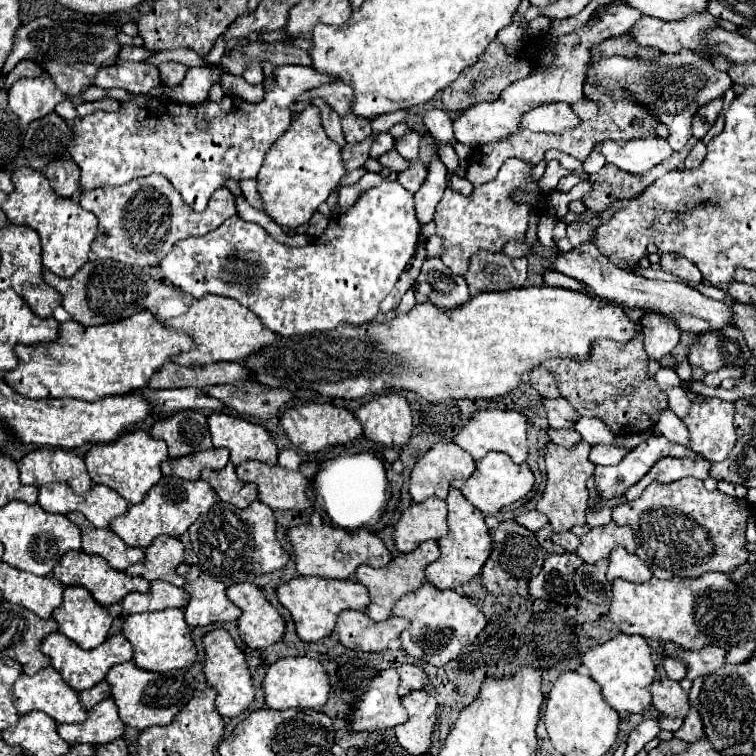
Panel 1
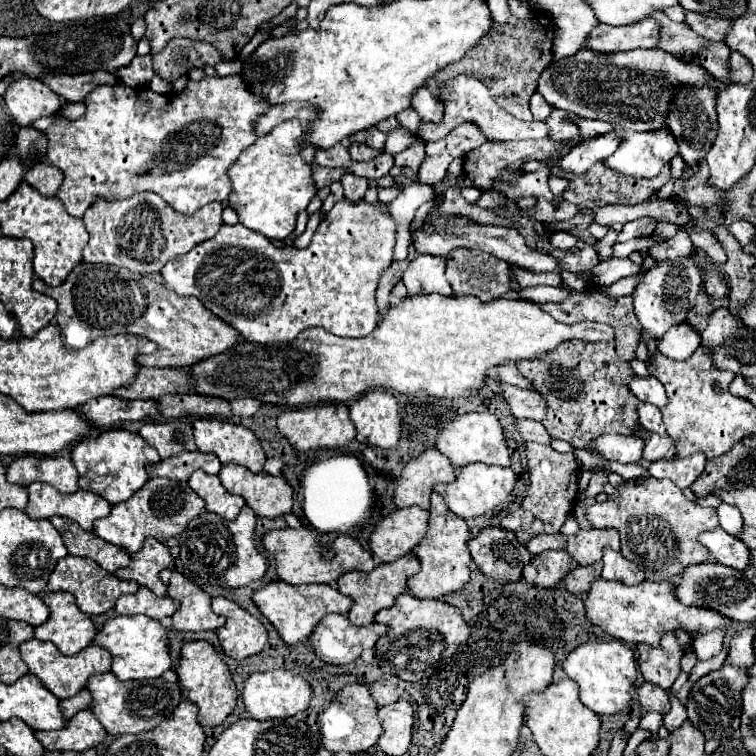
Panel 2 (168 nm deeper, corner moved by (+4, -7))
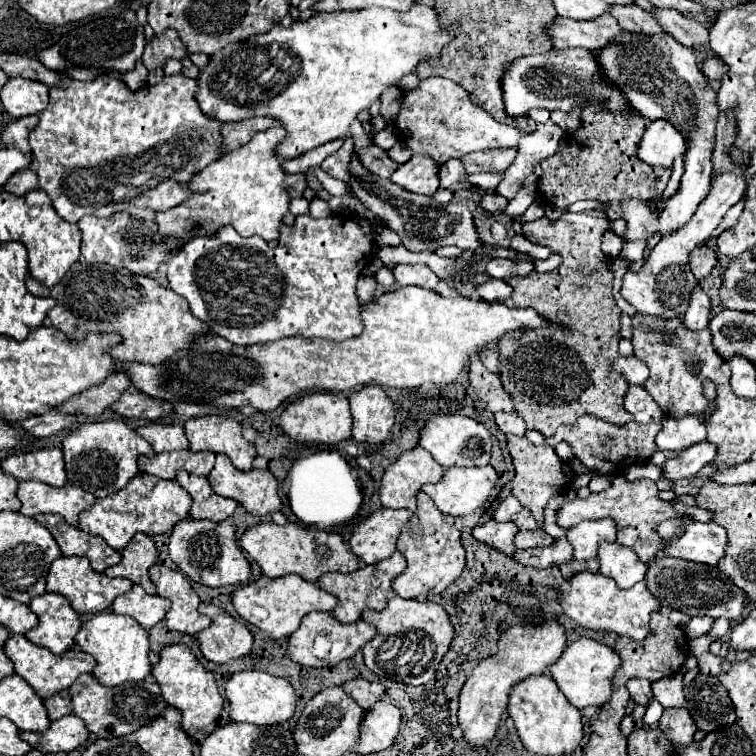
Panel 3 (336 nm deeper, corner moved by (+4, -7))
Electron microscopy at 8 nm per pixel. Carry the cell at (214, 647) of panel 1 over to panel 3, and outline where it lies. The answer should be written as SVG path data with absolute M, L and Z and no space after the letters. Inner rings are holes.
M184 644L164 646L158 654L158 662L152 664L152 676L160 684L164 702L168 706L180 710L180 714L182 714L180 728L186 734L194 734L196 730L202 730L202 728L214 724L214 720L218 718L218 714L222 710L224 700L218 692L218 686L216 686L216 680L214 680L212 672L208 672L196 660L196 656L190 652L188 646L184 646Z

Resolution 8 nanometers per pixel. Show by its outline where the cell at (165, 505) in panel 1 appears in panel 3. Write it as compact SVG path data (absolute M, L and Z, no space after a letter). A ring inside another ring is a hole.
M136 474L126 488L120 488L120 492L114 492L112 496L98 498L92 508L80 512L78 528L88 534L102 536L108 542L108 546L122 550L136 532L144 532L148 536L170 532L174 524L188 518L190 506L192 498L180 488L176 480L160 480L150 474Z

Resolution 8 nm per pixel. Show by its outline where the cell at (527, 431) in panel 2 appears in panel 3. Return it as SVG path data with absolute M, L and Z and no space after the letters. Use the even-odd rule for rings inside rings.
M494 412L494 422L504 434L508 432L518 434L518 436L526 434L526 426L522 424L522 420L518 420L518 414L514 412Z

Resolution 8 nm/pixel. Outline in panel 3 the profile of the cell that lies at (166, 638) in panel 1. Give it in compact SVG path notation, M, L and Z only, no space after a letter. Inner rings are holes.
M100 612L82 624L80 632L74 638L74 644L82 652L94 656L96 666L90 674L104 686L118 686L130 680L144 680L150 674L148 634L134 618L120 616L114 612Z

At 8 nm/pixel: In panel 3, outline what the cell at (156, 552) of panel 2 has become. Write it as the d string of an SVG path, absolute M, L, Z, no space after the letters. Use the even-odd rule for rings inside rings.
M138 532L122 550L120 564L106 568L104 574L110 578L114 576L128 578L134 584L140 584L148 594L156 594L156 586L148 578L148 568L156 564L156 558L158 558L158 550L152 538Z

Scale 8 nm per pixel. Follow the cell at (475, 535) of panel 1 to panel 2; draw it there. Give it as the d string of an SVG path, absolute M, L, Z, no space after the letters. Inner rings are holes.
M434 492L430 506L430 530L420 546L416 546L416 556L420 558L420 572L408 580L408 590L416 598L440 598L444 594L460 590L470 580L472 556L468 552L470 528L464 518L456 516L446 504L444 498Z

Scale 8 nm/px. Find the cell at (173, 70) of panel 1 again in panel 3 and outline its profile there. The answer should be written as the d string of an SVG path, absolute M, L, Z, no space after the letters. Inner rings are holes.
M168 28L162 34L154 34L152 40L146 42L146 50L142 54L142 64L148 70L154 70L154 68L162 68L168 58L182 60L184 56L188 56L188 54L186 54L184 44L178 38L178 32Z

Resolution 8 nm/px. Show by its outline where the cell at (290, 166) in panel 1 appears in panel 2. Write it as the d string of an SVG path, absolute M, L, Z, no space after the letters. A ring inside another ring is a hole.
M286 120L272 132L260 136L256 144L246 148L230 168L232 194L228 204L238 212L240 224L264 234L270 240L288 238L294 232L296 216L304 212L318 194L316 182L312 180L312 164L304 162L300 156L300 136L300 120Z

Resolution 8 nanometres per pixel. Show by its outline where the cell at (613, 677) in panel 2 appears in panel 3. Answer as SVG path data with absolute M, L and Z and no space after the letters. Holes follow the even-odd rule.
M578 638L576 642L566 646L562 656L552 666L548 666L548 670L568 702L578 710L584 710L588 706L602 706L608 702L608 698L612 696L612 676L618 666L620 658L612 648L592 638Z

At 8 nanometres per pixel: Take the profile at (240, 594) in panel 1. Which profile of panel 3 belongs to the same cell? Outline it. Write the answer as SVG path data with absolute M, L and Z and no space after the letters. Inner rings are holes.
M200 604L198 612L210 616L212 620L208 630L196 634L196 642L206 660L222 664L250 652L254 638L242 622L238 622L214 604Z

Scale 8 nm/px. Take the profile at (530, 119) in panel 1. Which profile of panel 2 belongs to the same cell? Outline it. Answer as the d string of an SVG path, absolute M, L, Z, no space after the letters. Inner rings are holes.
M456 76L452 80L448 80L444 86L442 86L442 96L446 100L446 106L444 106L444 118L440 124L428 124L428 122L422 122L420 126L420 132L418 136L426 142L430 140L440 140L444 138L452 128L456 128L458 124L462 122L474 122L482 128L484 136L488 140L536 140L536 138L544 138L548 136L548 124L546 122L524 122L524 120L518 120L514 118L512 114L508 114L506 110L502 110L490 96L488 88L476 80L476 78L470 78L470 76Z

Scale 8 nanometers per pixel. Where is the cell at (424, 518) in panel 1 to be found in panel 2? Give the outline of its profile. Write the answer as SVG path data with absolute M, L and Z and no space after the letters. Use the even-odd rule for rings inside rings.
M402 508L388 514L370 536L370 550L382 562L394 562L424 540L428 534L428 510Z

